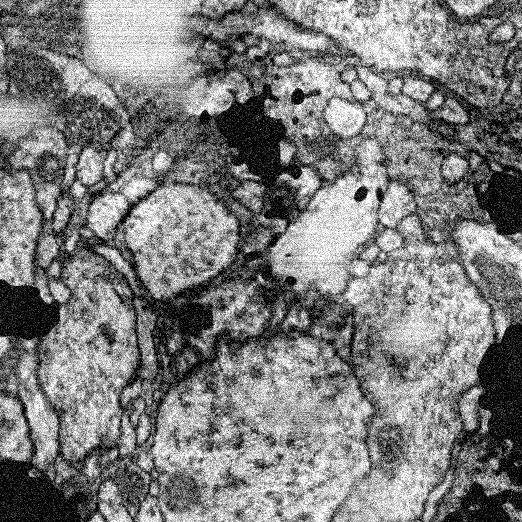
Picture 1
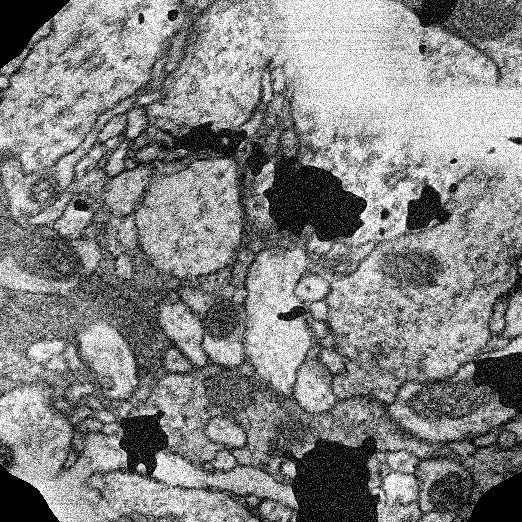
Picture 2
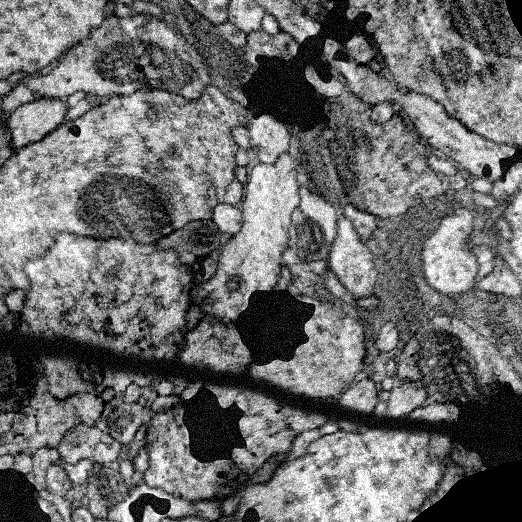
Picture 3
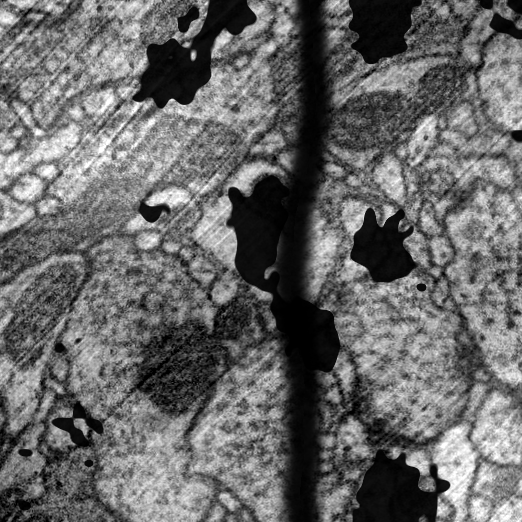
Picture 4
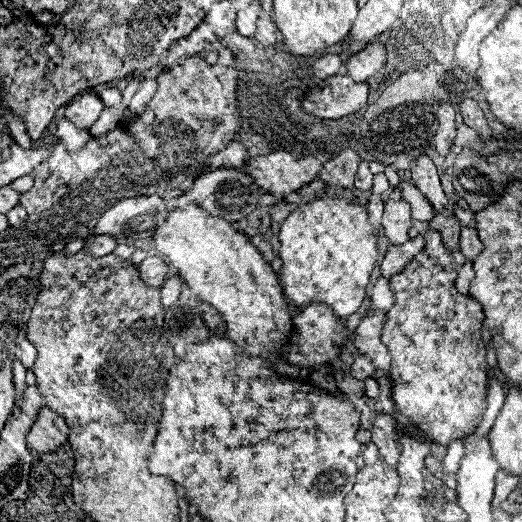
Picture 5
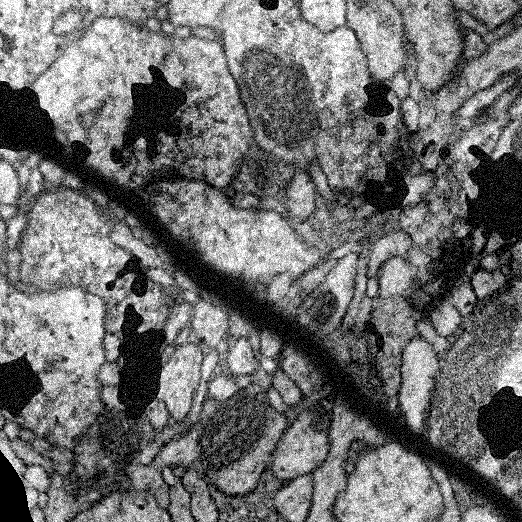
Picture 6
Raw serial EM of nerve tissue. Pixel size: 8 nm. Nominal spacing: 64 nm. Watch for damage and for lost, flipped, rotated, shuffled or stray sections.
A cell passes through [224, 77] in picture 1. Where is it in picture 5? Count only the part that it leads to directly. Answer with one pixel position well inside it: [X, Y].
[341, 95]

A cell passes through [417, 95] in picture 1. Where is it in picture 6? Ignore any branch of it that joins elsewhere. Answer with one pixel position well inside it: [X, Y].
[485, 284]

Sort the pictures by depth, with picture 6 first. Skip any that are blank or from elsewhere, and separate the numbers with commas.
6, 5, 4, 3, 2, 1

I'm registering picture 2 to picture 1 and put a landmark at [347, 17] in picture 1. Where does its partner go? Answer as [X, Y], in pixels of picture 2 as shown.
[163, 504]

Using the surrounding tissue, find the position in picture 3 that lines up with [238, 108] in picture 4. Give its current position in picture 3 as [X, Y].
[381, 176]

